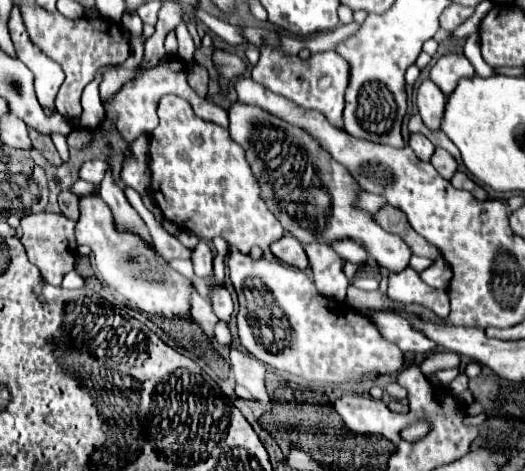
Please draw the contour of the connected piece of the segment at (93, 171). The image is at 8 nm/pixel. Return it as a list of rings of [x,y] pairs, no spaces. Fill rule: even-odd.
[[[93,159],[93,161],[85,161],[85,163],[81,165],[79,177],[85,179],[85,181],[89,181],[89,183],[93,183],[95,187],[99,187],[105,171],[107,171],[107,163],[101,161],[101,159]]]

